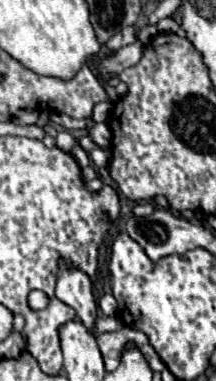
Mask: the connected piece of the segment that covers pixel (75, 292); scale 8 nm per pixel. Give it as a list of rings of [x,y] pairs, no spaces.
[[[61,264],[59,278],[57,278],[57,290],[55,296],[73,306],[81,322],[91,330],[97,320],[97,304],[93,298],[91,282],[81,270],[69,270],[65,264]]]

